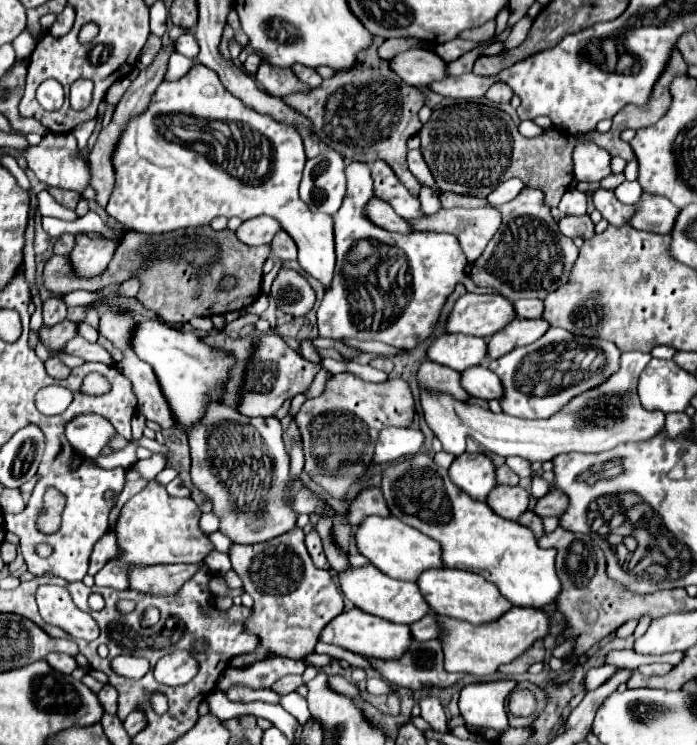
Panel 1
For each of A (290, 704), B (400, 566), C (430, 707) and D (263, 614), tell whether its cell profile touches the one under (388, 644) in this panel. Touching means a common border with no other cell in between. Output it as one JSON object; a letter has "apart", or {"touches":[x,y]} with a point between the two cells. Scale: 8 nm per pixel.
{"A":"apart","B":"apart","C":"apart","D":{"touches":[328,622]}}

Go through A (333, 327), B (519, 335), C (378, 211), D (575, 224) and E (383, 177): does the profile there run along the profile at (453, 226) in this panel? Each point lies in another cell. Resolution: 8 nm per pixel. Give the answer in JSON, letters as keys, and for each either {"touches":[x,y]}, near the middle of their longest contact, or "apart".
{"A":{"touches":[448,233]},"B":"apart","C":{"touches":[409,225]},"D":"apart","E":{"touches":[416,218]}}

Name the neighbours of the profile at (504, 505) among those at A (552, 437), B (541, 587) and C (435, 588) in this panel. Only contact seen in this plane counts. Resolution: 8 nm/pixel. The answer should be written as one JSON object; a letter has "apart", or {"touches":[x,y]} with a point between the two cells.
{"A":"apart","B":{"touches":[498,514]},"C":"apart"}

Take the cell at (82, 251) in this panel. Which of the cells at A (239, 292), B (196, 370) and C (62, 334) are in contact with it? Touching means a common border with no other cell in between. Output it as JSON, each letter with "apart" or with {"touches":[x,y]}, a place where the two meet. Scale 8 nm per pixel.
{"A":{"touches":[90,276]},"B":"apart","C":"apart"}

